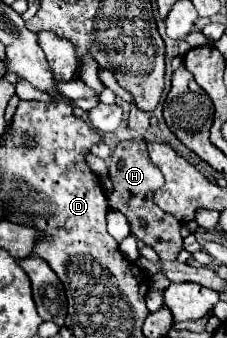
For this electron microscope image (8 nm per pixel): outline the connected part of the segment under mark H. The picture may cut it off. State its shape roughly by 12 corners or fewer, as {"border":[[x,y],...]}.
{"border":[[144,140],[120,142],[110,208],[162,260],[182,250],[182,222],[152,200],[164,184]]}

